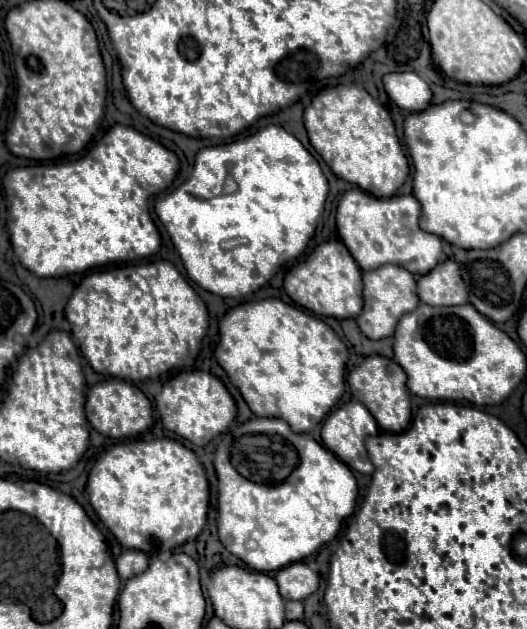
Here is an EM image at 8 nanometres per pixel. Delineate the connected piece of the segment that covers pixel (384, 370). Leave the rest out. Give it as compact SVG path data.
M368 356L360 366L356 366L348 374L348 384L352 388L352 396L356 400L362 400L366 408L370 408L370 414L378 420L378 426L386 432L402 432L410 424L410 392L406 388L406 372L402 366L384 356Z

